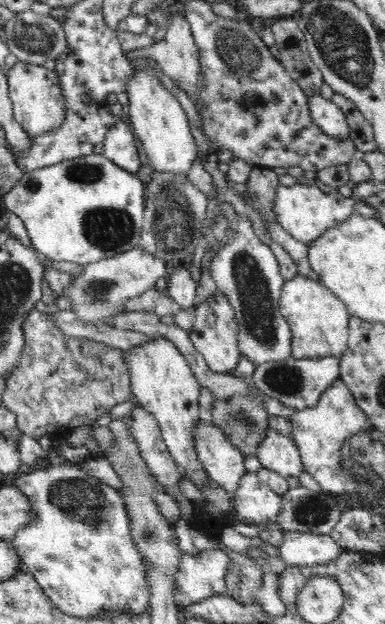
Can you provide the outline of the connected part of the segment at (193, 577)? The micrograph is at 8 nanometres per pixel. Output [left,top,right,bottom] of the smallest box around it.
[176,549,230,606]

